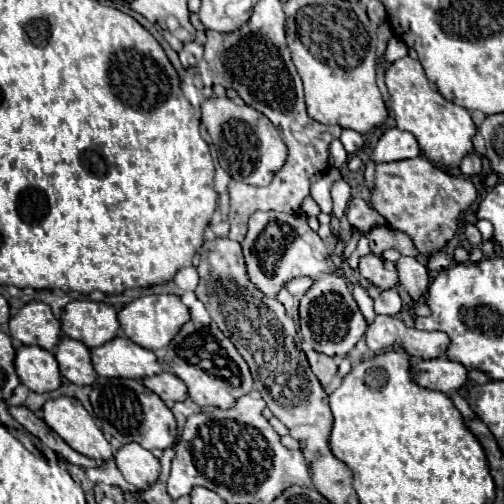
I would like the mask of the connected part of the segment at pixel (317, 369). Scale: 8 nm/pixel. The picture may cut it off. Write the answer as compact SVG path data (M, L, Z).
M310 350L306 356L308 356L310 368L316 374L316 378L320 380L320 384L328 386L336 378L336 374L338 374L338 366L336 366L334 358L330 358L326 354L320 354L316 350Z

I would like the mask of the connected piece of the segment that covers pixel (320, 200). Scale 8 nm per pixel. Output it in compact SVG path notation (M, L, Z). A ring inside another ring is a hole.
M330 168L330 172L326 176L322 176L318 182L312 184L310 188L310 196L316 200L316 204L320 206L320 210L324 214L332 214L332 198L330 198L330 184L334 180L340 178L338 168Z

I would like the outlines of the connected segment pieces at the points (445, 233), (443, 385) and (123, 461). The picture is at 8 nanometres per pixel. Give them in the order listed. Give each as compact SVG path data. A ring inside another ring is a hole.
M424 156L378 164L370 206L382 214L392 230L408 234L420 254L440 252L458 230L458 216L476 200L476 186L470 178L448 176Z
M446 356L414 364L412 374L416 384L444 394L452 394L468 384L468 370L462 364L448 360Z
M136 442L122 446L114 454L114 460L124 480L136 486L136 490L146 490L158 480L158 474L160 474L158 458Z

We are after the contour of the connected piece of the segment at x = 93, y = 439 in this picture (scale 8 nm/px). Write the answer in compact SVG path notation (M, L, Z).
M76 398L48 400L42 406L42 418L76 452L102 462L112 458L110 442Z

